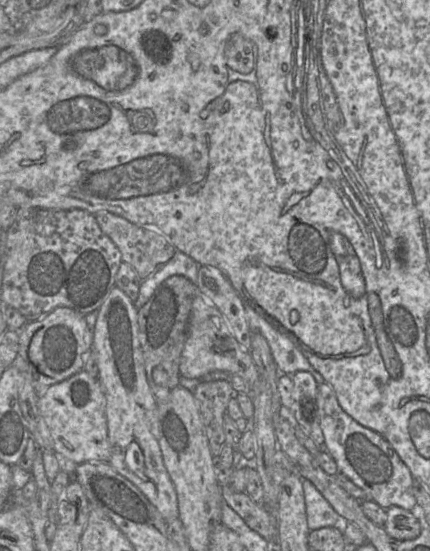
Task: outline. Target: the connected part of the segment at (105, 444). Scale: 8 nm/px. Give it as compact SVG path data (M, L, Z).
M82 370L50 386L40 395L38 406L49 429L56 455L75 465L84 462L109 462L111 446L106 417L106 397L97 378Z

